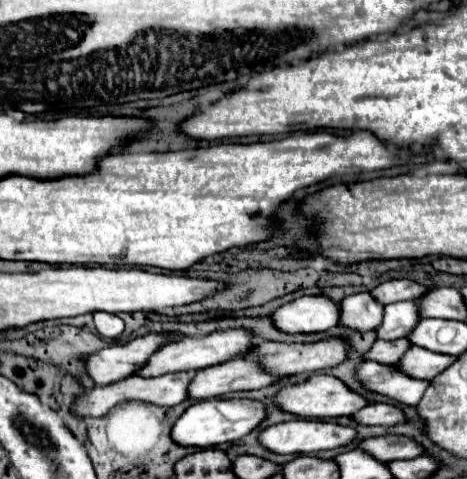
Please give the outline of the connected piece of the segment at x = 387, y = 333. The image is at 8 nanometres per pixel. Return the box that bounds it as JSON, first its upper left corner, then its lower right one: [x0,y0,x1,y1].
[376,300,418,340]

